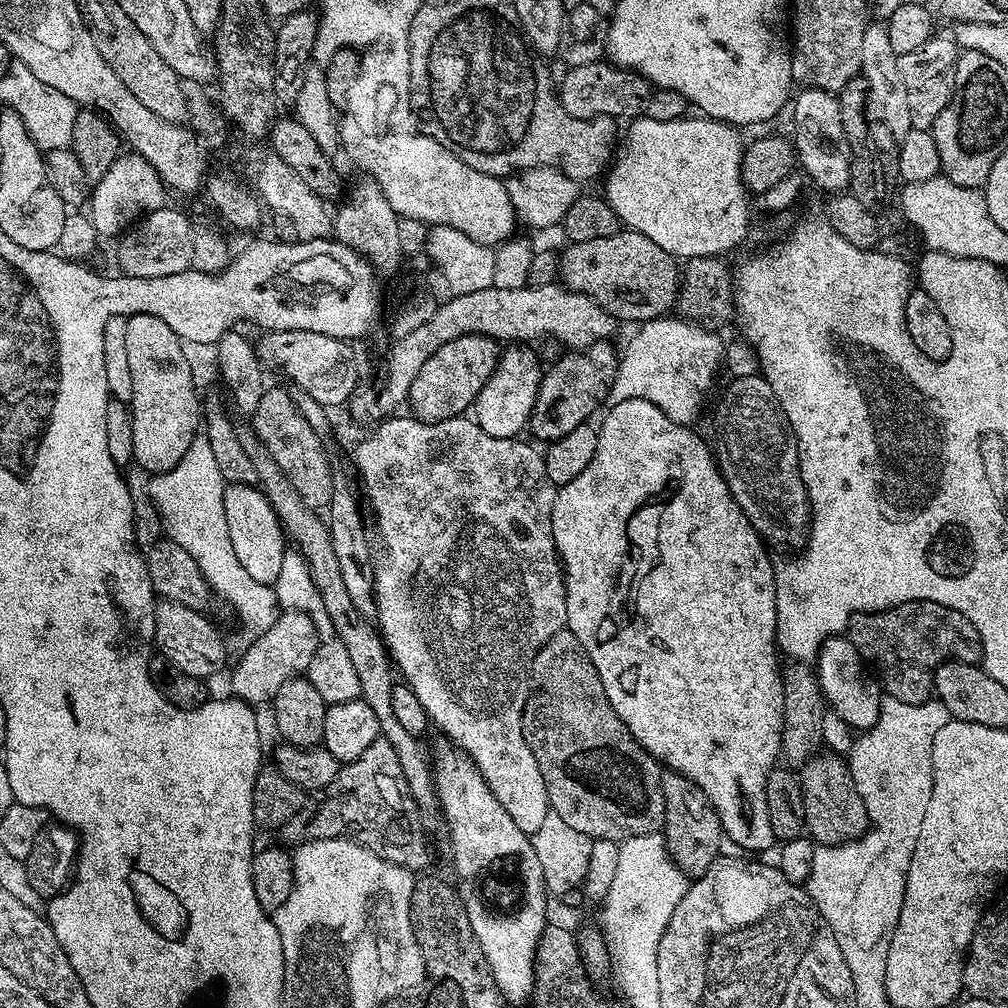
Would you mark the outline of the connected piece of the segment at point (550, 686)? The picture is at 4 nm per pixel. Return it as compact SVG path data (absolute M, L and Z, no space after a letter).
M567 627L549 638L532 660L532 671L528 673L528 697L522 714L522 734L526 738L526 746L530 746L530 750L534 754L534 762L538 762L538 770L542 770L542 782L546 782L548 791L549 809L556 812L558 817L562 818L562 821L566 822L571 829L578 830L592 841L615 840L617 842L654 834L663 829L666 806L662 798L661 765L636 741L634 734L630 734L630 730L622 722L622 718L618 718L614 706L610 706L610 698L606 698L606 690L602 690L602 678L598 678L598 670L594 670L594 662L590 662L582 642L578 642L578 638L574 638L574 634Z

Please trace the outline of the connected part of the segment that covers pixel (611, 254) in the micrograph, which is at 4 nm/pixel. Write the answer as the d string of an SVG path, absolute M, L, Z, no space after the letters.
M621 230L610 238L569 243L567 247L559 253L559 279L564 287L590 296L617 321L658 320L673 311L680 291L681 265L646 234Z

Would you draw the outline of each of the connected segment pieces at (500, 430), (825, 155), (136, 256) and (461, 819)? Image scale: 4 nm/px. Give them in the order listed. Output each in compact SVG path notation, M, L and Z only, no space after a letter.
M524 344L509 345L500 356L494 374L479 392L472 407L472 416L484 433L496 438L519 437L529 425L534 402L543 380L544 368L534 351Z
M804 88L798 92L790 104L790 112L792 108L790 139L796 149L799 167L811 183L813 180L818 187L825 188L825 193L843 193L850 182L852 155L846 142L846 130L842 130L839 99L833 93L817 88Z
M165 206L144 217L131 230L123 233L120 244L119 271L134 278L162 278L166 274L178 274L192 267L191 224L176 208Z
M444 742L432 756L432 769L441 813L450 832L454 870L459 878L457 892L466 906L471 929L505 1000L512 1006L527 1005L536 990L536 952L546 926L545 910L549 898L532 839L515 825L510 814L486 786L481 772L460 748Z

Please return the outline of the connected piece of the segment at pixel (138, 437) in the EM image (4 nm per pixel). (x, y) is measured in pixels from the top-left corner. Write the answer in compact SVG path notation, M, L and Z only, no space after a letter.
M131 313L125 343L131 380L128 408L132 414L133 461L148 474L168 472L185 456L202 422L202 400L196 392L184 342L155 313Z

